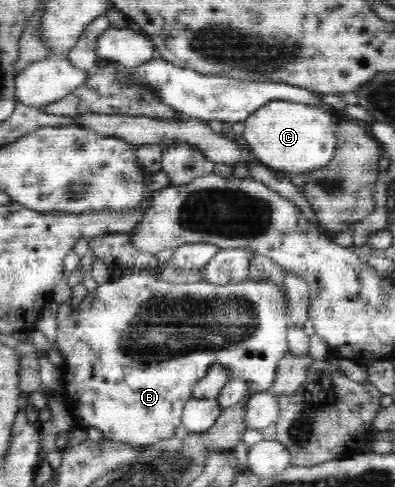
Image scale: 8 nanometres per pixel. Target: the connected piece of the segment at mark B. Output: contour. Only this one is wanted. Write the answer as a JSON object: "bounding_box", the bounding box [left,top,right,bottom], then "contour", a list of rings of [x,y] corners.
{"bounding_box":[57,268,290,446],"contour":[[[132,268],[130,273],[122,275],[117,280],[102,283],[92,293],[88,293],[77,308],[72,309],[72,314],[68,319],[62,320],[58,325],[57,345],[64,359],[63,368],[65,371],[62,376],[62,389],[67,391],[66,402],[77,420],[77,425],[84,429],[98,427],[104,437],[108,438],[108,441],[119,443],[119,445],[150,446],[159,440],[168,439],[174,436],[176,427],[180,425],[181,415],[186,403],[192,398],[191,391],[195,383],[208,373],[208,369],[214,363],[226,364],[230,377],[241,377],[243,380],[257,383],[262,391],[271,391],[275,383],[276,368],[280,359],[288,351],[287,332],[290,327],[288,309],[287,293],[272,279],[262,279],[262,281],[246,279],[240,283],[222,285],[208,284],[208,282],[202,281],[170,284],[158,280],[155,273],[148,269]]]}

